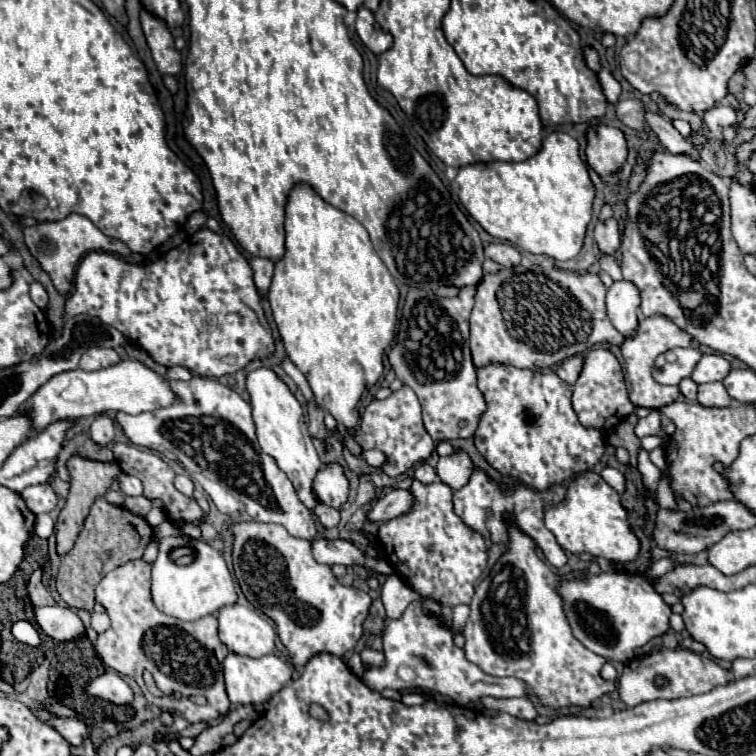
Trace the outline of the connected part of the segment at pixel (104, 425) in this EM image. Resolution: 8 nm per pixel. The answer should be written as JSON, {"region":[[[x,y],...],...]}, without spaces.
{"region":[[[100,415],[90,427],[90,439],[100,447],[110,445],[114,439],[114,421],[106,415]]]}

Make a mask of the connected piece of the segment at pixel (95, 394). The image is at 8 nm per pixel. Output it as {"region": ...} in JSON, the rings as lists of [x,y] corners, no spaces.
{"region":[[[128,359],[100,371],[74,369],[54,375],[30,397],[28,413],[32,417],[34,431],[38,433],[42,431],[42,427],[58,419],[80,419],[86,415],[100,415],[106,411],[124,411],[136,415],[142,411],[154,411],[158,407],[174,405],[176,401],[178,397],[172,391],[168,377],[158,375],[140,361]]]}

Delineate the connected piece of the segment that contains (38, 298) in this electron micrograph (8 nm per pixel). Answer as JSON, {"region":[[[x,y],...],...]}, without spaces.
{"region":[[[32,283],[30,285],[30,295],[32,295],[32,301],[44,311],[46,305],[48,305],[48,293],[46,293],[46,289],[40,283]]]}

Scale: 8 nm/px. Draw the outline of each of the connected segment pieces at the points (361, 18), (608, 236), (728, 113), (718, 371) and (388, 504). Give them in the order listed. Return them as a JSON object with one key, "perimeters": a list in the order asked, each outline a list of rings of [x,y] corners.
{"perimeters":[[[[358,7],[358,17],[356,17],[356,31],[362,39],[362,43],[376,55],[380,55],[382,51],[386,51],[392,43],[392,37],[388,31],[384,31],[370,9],[366,7]]],[[[606,219],[596,223],[594,227],[594,241],[602,253],[614,255],[620,247],[620,229],[614,219]]],[[[716,105],[712,109],[708,109],[704,113],[704,125],[708,127],[708,137],[712,139],[720,139],[722,137],[722,129],[734,125],[738,121],[738,111],[734,107],[722,107],[722,105]]],[[[704,355],[698,363],[698,367],[692,373],[692,379],[696,383],[710,383],[710,381],[722,381],[730,373],[732,365],[722,355]]],[[[392,489],[384,497],[380,497],[368,513],[370,521],[390,521],[400,515],[410,513],[414,507],[414,497],[410,491]]]]}

